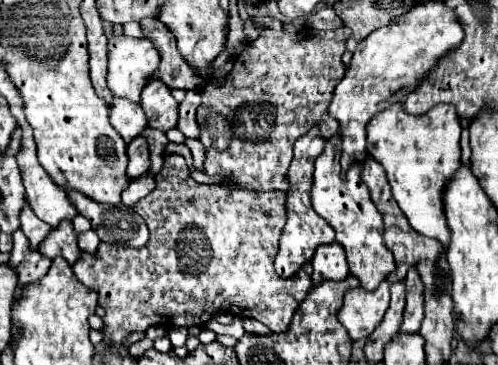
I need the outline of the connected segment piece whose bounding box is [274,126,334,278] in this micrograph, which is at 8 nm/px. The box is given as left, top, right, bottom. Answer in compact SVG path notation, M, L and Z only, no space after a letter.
M314 126L308 134L300 136L294 142L294 160L288 170L288 180L290 180L290 190L288 190L288 222L282 230L280 238L280 250L274 260L274 268L282 278L290 278L290 274L298 272L306 262L312 260L314 250L322 244L332 244L334 242L334 230L326 224L324 218L320 218L310 202L310 186L314 182L312 172L314 172L314 160L322 154L324 150L324 138L320 138L320 130Z

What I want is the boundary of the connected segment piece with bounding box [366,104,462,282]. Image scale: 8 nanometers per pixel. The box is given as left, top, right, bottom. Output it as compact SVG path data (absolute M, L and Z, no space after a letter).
M396 104L392 108L376 114L374 120L370 120L370 124L366 126L366 132L368 132L366 150L376 162L380 162L384 166L388 182L392 186L392 196L396 198L398 206L406 214L408 224L418 234L436 238L442 244L442 252L436 262L436 280L438 282L442 278L450 278L450 266L446 262L446 246L450 246L450 228L446 226L446 218L444 218L444 190L446 190L448 182L452 180L452 176L456 174L456 170L460 168L460 130L462 130L460 118L456 116L454 106L450 106L450 104L438 104L424 116L406 114L402 104Z

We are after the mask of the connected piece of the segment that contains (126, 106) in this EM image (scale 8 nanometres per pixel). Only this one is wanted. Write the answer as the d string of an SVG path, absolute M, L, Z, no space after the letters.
M114 98L114 104L110 106L110 124L124 138L124 142L138 138L148 126L142 106L128 102L126 98Z

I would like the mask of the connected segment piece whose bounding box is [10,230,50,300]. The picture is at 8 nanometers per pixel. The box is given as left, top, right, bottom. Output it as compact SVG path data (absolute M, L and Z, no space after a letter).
M22 230L14 232L14 248L12 248L12 256L10 256L10 266L14 266L14 270L18 270L18 292L14 296L14 300L20 298L24 286L28 286L30 282L40 280L46 270L50 268L50 260L42 258L38 250L30 250L26 236L22 234Z

